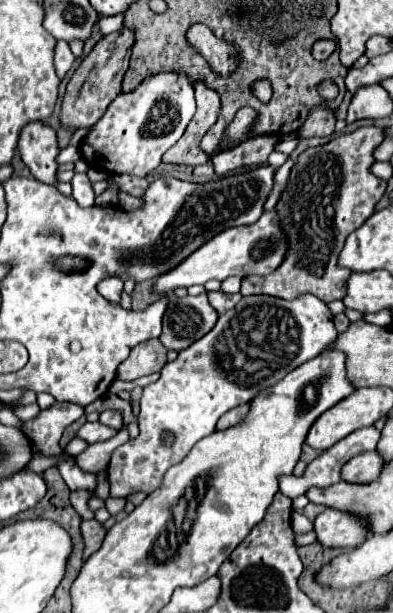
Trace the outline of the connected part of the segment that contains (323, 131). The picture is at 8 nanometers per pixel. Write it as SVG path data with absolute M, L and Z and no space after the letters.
M315 107L297 133L299 133L299 137L327 137L333 131L335 131L333 111L323 109L323 107Z

